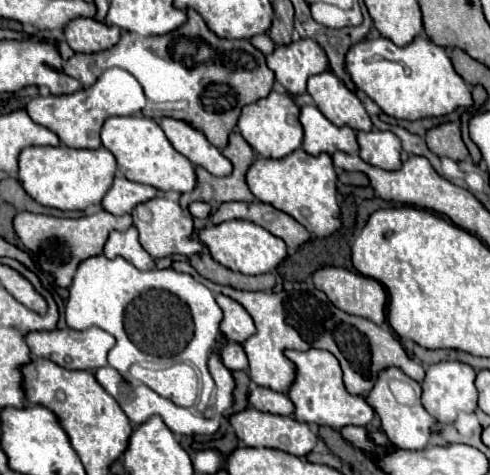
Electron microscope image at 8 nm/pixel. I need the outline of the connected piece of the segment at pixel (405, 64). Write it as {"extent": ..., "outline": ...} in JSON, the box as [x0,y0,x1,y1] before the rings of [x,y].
{"extent":[345,33,473,121],"outline":[[[425,33],[417,35],[405,47],[397,47],[387,37],[359,41],[353,49],[349,49],[345,69],[355,87],[367,93],[383,109],[383,113],[395,119],[415,121],[423,117],[441,117],[457,107],[473,105],[471,89],[453,69],[447,49],[429,41]]]}

